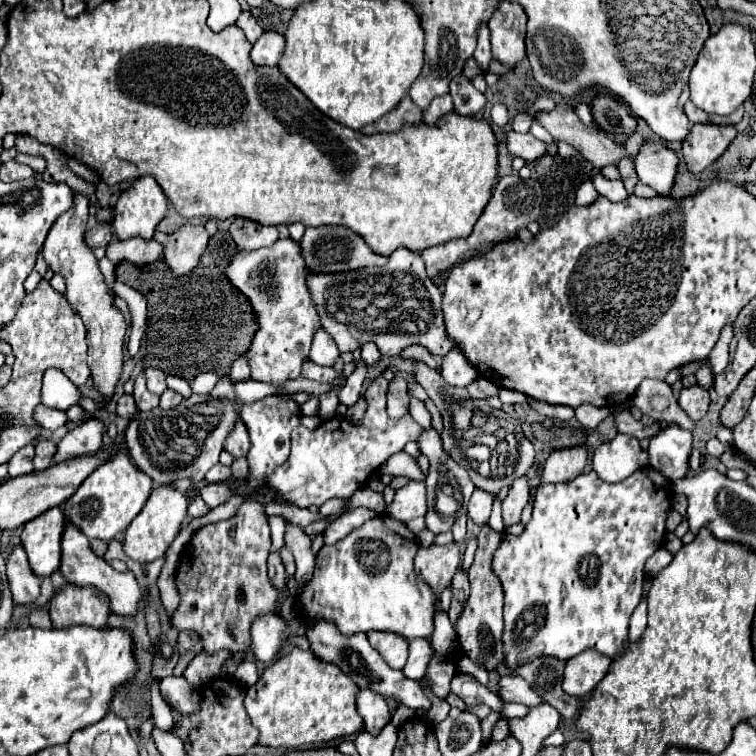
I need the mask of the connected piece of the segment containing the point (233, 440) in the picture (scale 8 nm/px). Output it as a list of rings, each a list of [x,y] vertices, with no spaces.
[[[242,419],[236,421],[232,433],[228,435],[228,439],[224,443],[224,451],[228,451],[234,459],[248,455],[248,451],[250,451],[250,439],[246,435],[246,425],[242,423]]]

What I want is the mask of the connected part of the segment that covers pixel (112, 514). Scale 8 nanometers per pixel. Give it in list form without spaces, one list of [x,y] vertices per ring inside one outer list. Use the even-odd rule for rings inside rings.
[[[116,451],[106,463],[96,467],[76,489],[76,493],[64,503],[66,519],[76,525],[88,539],[112,539],[124,531],[130,521],[142,511],[152,491],[152,479],[140,471],[126,451]]]

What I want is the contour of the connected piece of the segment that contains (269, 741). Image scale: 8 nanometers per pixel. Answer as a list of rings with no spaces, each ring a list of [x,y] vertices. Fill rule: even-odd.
[[[296,649],[272,663],[260,679],[246,689],[244,707],[252,725],[260,731],[258,745],[300,747],[358,733],[362,729],[362,717],[356,711],[356,693],[358,685],[334,663],[316,661],[310,651]]]

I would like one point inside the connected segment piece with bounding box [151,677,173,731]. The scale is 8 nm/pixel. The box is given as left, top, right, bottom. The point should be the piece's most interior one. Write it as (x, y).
(162, 714)

